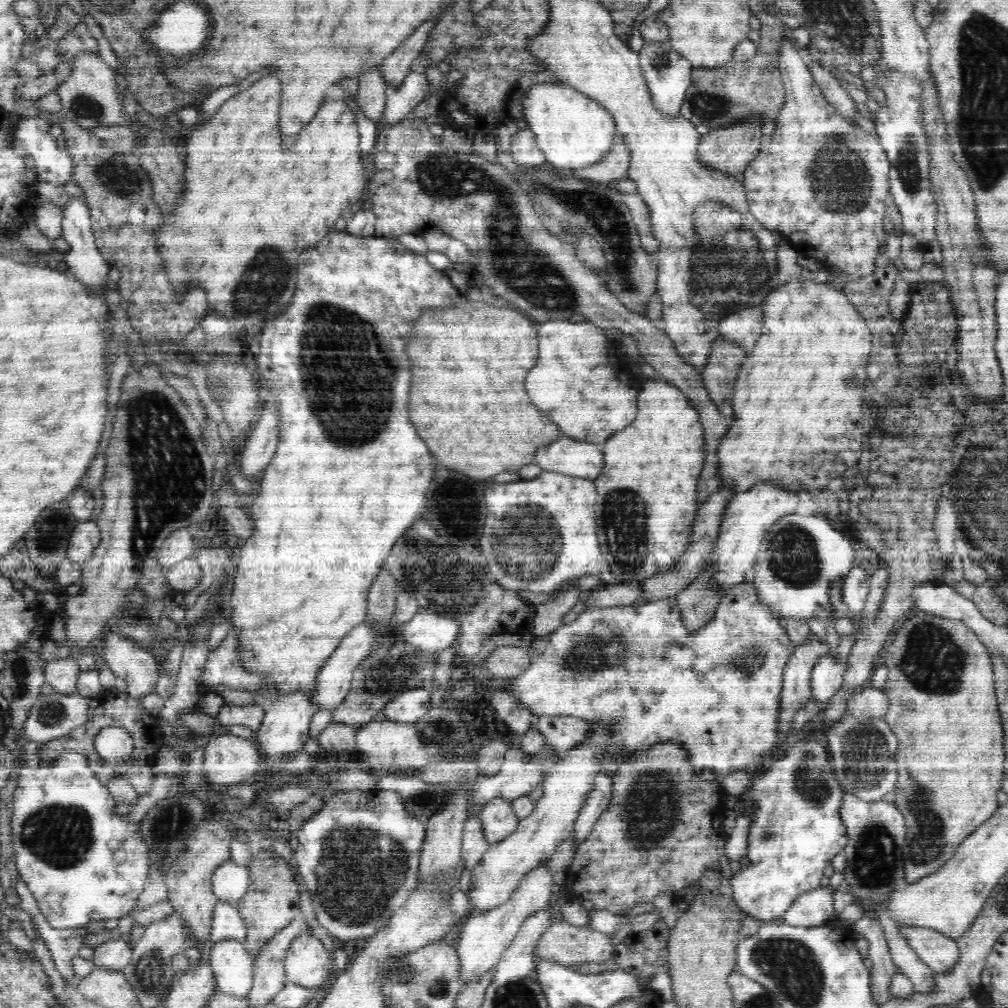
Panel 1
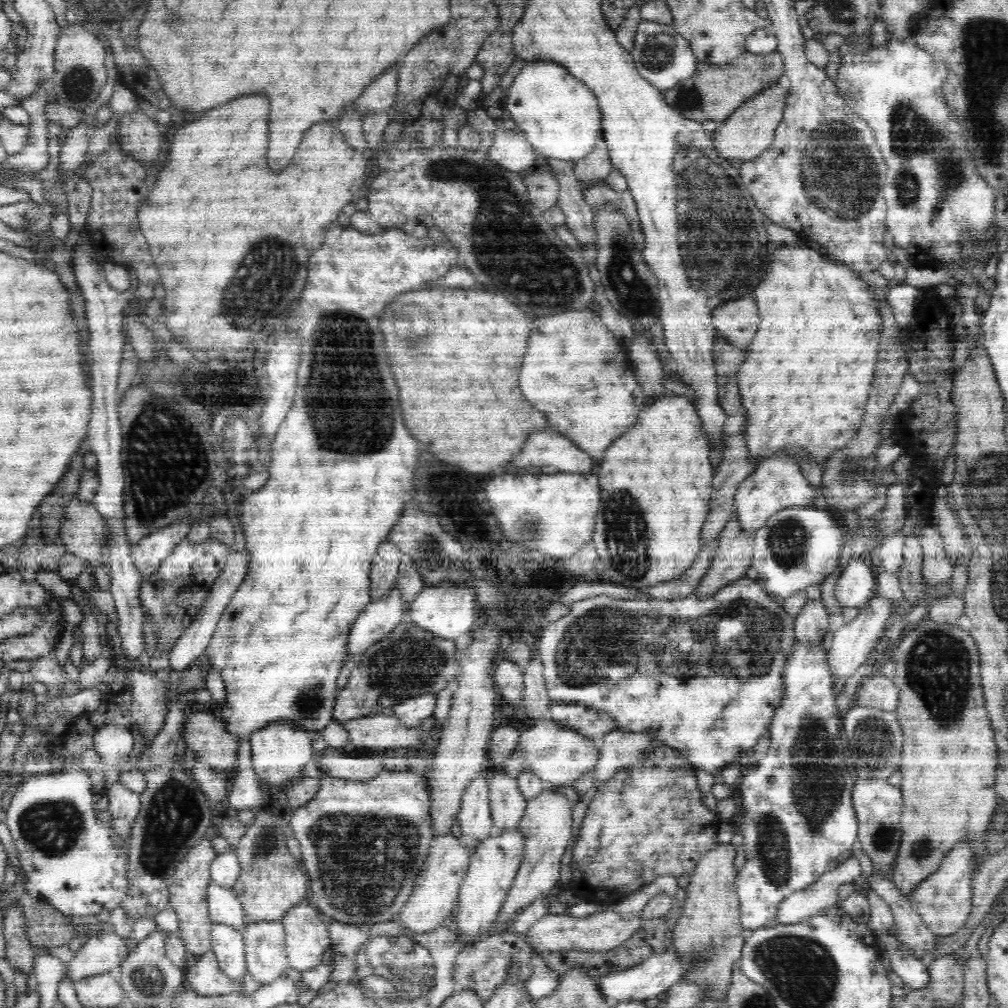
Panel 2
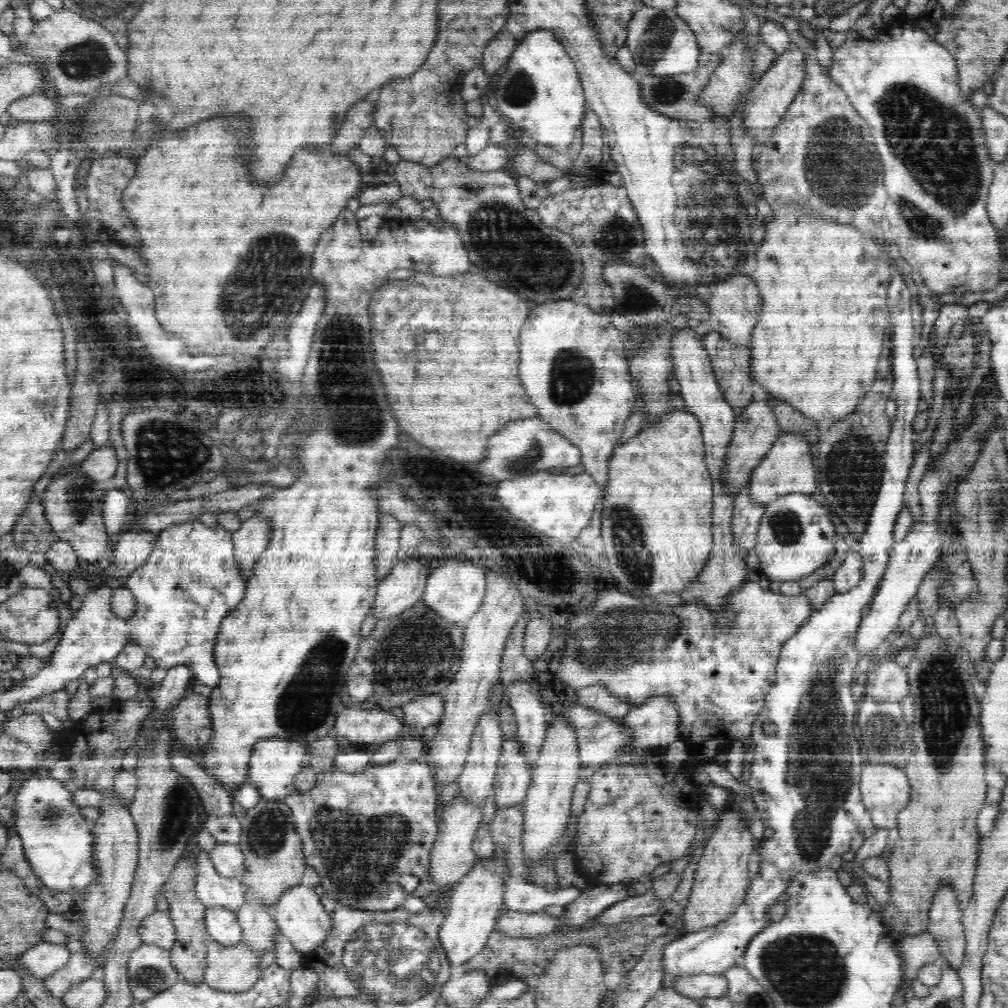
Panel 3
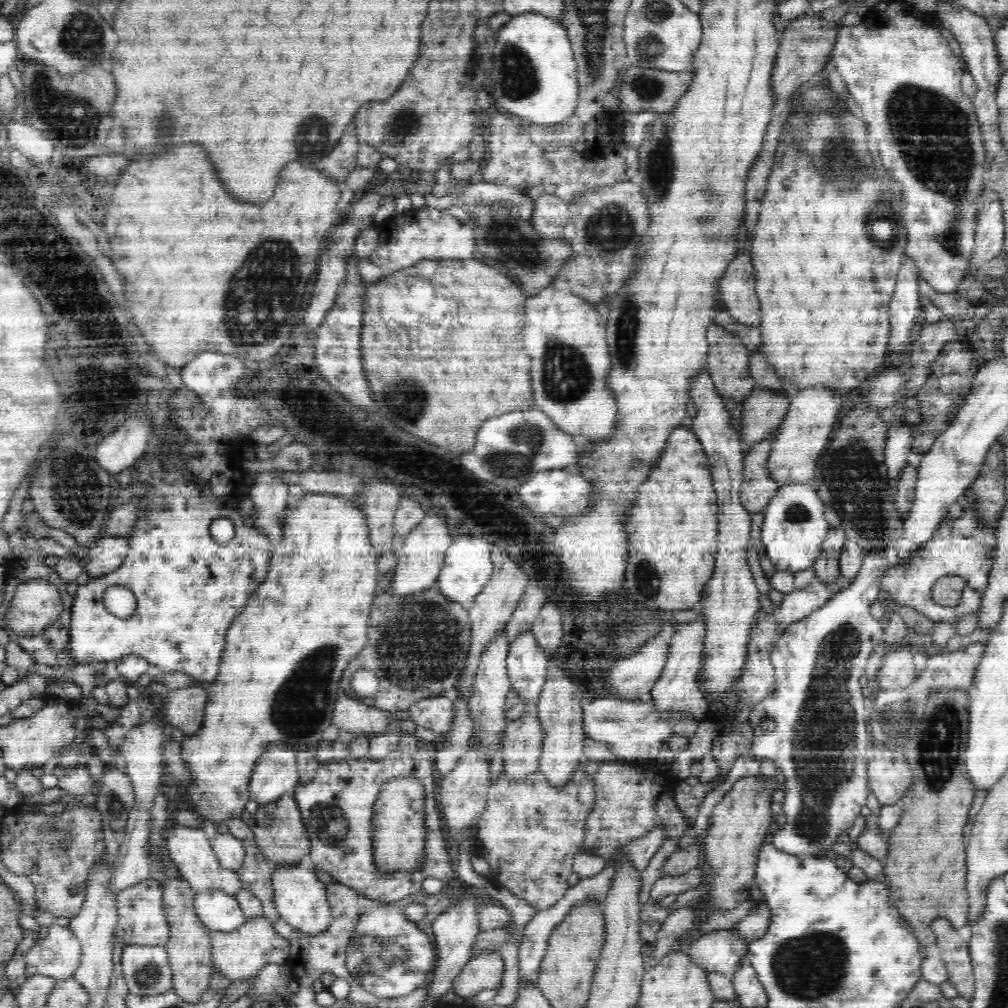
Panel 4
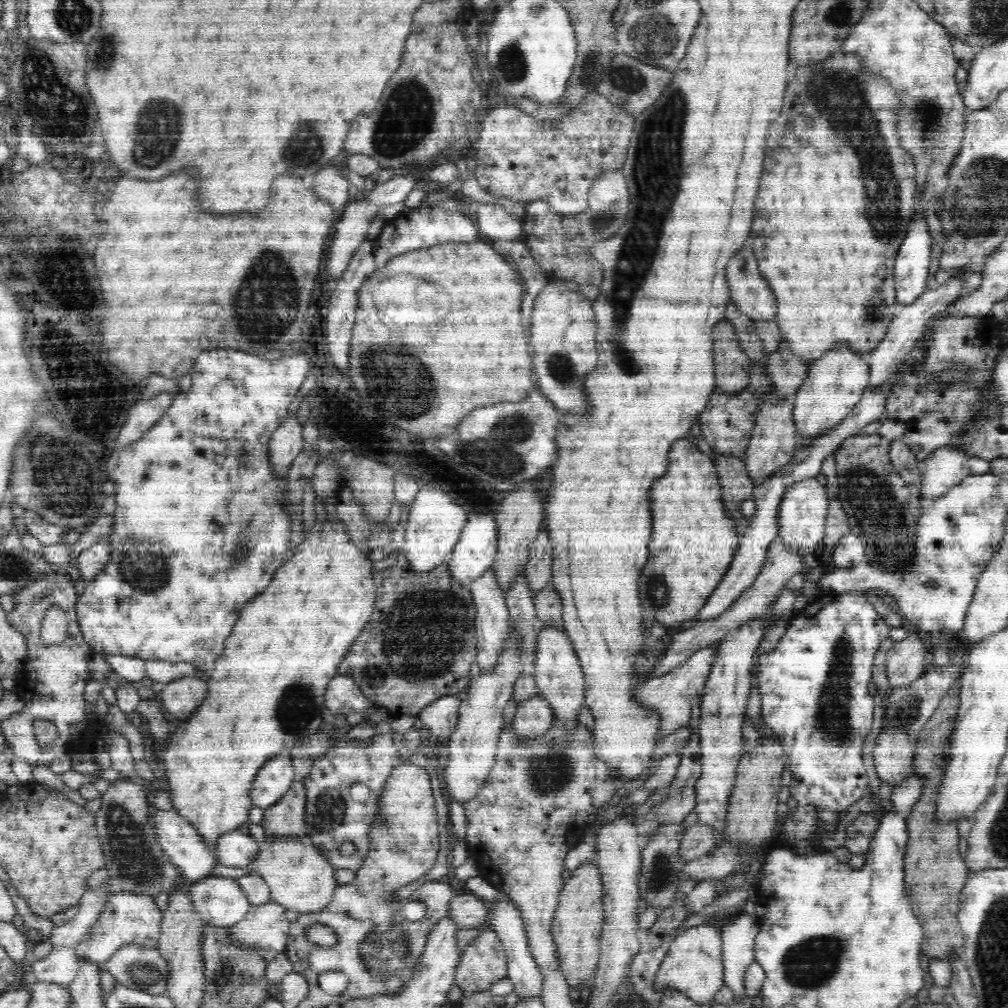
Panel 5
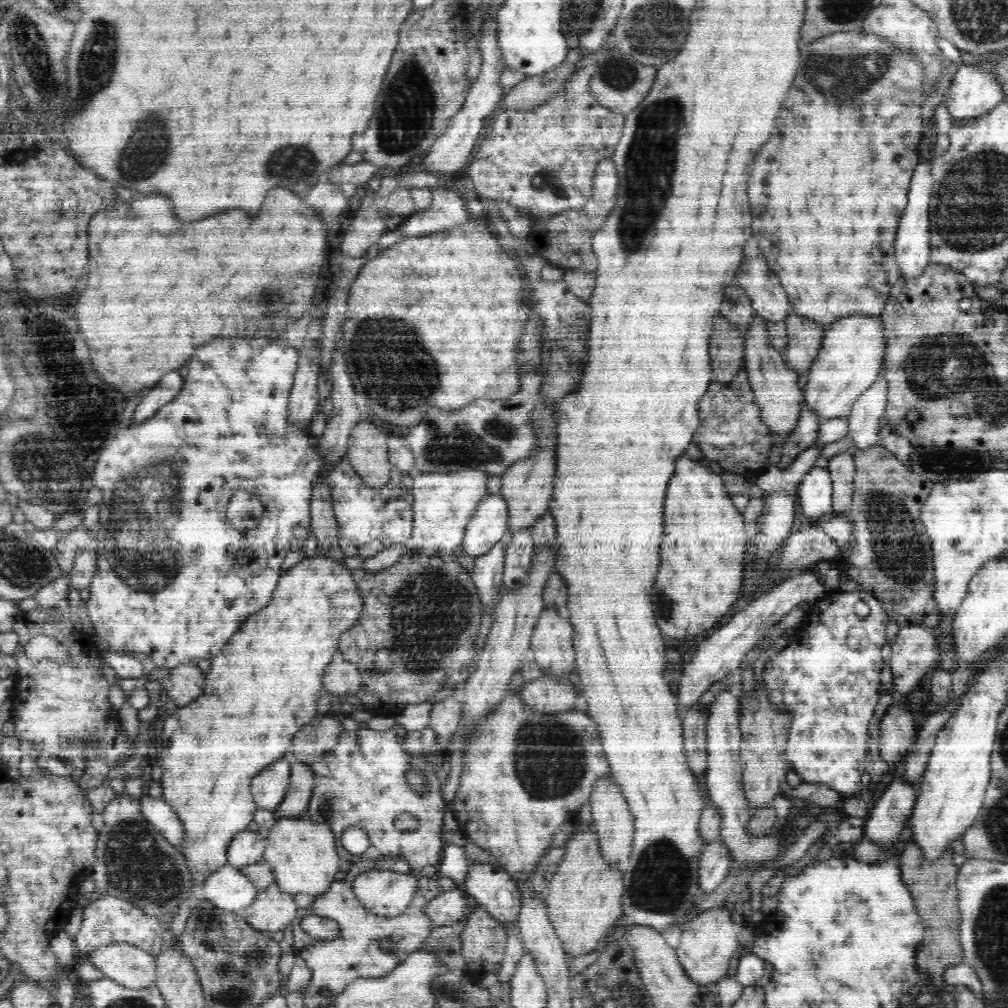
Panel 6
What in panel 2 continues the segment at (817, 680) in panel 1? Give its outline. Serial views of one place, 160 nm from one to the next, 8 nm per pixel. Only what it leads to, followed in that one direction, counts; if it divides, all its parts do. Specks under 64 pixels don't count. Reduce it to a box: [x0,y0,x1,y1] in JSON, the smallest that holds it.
[829,591,892,680]

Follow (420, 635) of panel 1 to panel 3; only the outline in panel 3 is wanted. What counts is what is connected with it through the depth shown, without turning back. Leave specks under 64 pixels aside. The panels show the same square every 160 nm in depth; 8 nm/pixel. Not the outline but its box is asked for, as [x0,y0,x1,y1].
[420,558,487,625]

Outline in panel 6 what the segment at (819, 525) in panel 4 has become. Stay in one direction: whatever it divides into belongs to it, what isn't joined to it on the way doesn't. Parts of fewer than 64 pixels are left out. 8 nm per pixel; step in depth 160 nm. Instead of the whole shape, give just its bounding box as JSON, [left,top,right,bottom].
[797,467,833,524]

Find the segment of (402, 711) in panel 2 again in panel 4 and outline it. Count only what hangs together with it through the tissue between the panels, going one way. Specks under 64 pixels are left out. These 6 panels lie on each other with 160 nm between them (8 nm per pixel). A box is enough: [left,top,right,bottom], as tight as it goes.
[410,695,454,736]

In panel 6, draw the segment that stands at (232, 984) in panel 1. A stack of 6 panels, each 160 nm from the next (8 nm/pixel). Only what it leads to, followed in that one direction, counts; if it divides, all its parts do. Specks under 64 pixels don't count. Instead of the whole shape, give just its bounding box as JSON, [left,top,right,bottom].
[203,864,260,912]

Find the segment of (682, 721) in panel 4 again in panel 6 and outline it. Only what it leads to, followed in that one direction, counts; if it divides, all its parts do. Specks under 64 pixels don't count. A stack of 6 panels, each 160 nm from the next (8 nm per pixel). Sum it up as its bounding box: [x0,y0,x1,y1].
[676,568,825,711]

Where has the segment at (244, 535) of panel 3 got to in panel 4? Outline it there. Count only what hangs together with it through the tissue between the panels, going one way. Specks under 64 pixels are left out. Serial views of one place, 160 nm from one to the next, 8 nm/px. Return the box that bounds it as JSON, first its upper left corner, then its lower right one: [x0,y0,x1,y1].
[251,472,288,544]

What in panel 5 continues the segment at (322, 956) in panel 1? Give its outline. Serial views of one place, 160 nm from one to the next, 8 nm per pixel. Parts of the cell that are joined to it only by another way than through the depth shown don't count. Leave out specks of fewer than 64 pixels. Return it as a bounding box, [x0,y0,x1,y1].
[212,836,338,913]

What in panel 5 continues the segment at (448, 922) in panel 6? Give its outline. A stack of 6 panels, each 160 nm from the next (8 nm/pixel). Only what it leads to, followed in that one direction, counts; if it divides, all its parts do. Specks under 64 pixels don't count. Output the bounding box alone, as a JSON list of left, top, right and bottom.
[445,894,489,928]

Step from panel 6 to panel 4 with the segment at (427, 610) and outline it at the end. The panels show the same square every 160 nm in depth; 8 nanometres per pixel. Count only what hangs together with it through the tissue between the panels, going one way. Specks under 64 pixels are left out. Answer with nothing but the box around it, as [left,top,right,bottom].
[340,576,472,714]

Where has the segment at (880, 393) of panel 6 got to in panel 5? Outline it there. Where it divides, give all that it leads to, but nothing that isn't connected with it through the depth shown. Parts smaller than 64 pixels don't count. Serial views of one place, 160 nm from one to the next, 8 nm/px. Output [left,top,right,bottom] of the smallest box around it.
[867,278,964,387]

